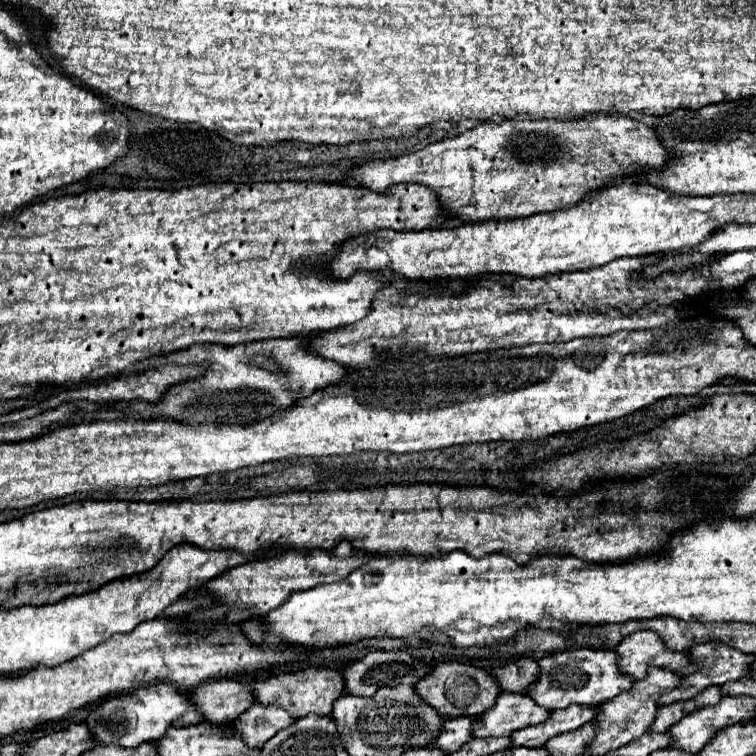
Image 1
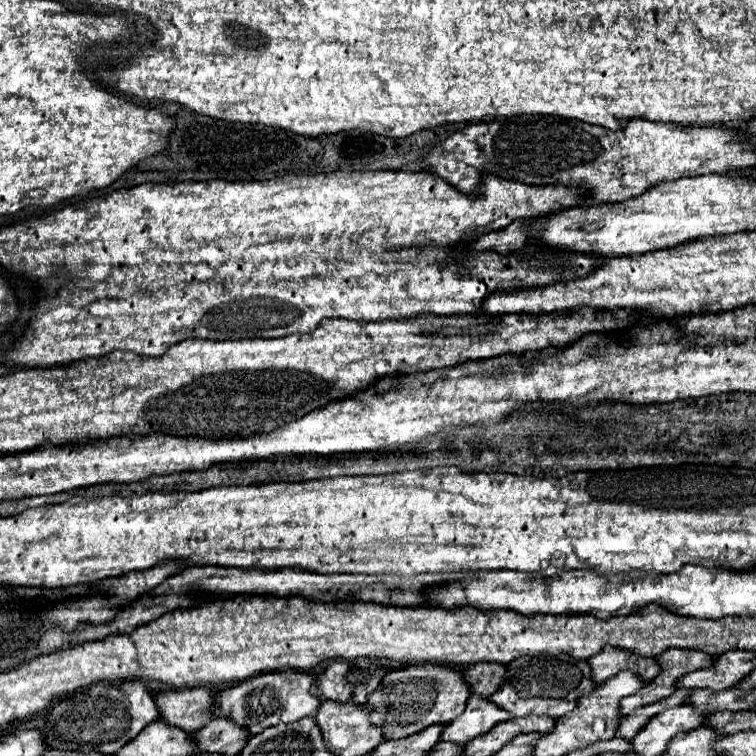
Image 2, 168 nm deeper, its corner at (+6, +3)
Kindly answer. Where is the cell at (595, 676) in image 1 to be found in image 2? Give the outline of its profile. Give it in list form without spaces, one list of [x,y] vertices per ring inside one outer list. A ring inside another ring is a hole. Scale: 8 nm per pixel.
[[[568,654],[534,658],[522,656],[506,664],[504,682],[498,692],[494,692],[494,696],[488,696],[488,700],[510,712],[514,718],[536,714],[556,720],[572,712],[576,708],[576,702],[582,696],[590,694],[590,690],[594,690],[594,682],[590,680],[590,666],[586,660],[576,660]]]

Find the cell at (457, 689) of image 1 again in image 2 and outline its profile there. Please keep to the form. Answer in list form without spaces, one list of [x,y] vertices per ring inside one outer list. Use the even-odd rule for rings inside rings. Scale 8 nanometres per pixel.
[[[412,664],[400,670],[392,670],[382,678],[382,684],[368,696],[366,708],[370,710],[370,722],[374,726],[386,726],[384,738],[404,738],[432,724],[448,724],[458,718],[470,696],[468,684],[458,670],[440,664]]]

